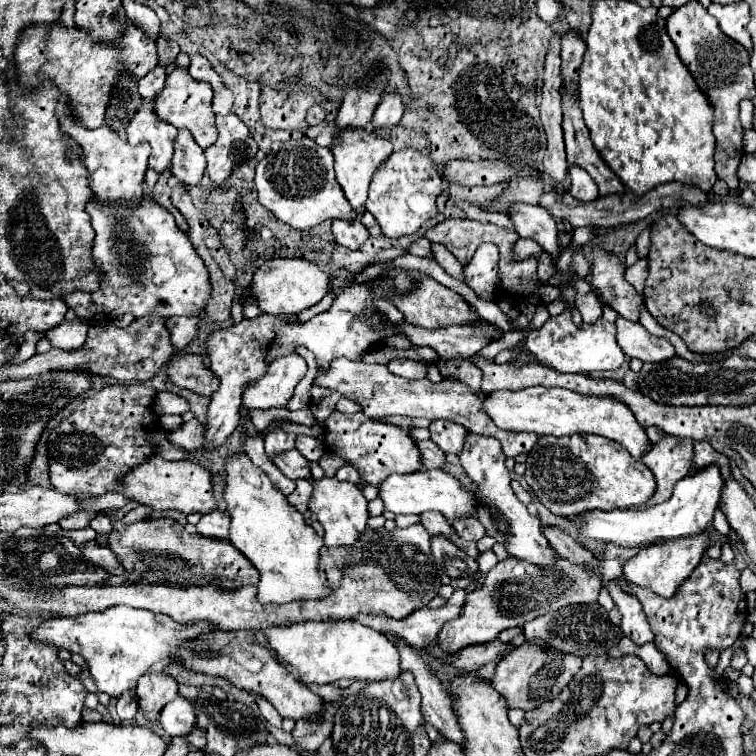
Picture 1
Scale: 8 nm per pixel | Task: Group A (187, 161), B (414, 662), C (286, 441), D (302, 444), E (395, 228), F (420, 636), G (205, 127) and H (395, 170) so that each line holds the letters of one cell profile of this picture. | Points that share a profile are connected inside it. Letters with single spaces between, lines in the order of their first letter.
A
B
C
D
E H
F
G

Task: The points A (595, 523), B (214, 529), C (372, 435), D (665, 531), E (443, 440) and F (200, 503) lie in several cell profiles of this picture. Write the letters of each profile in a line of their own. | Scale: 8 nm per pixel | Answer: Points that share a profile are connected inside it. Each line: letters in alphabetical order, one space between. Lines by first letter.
A D
B
C
E
F

